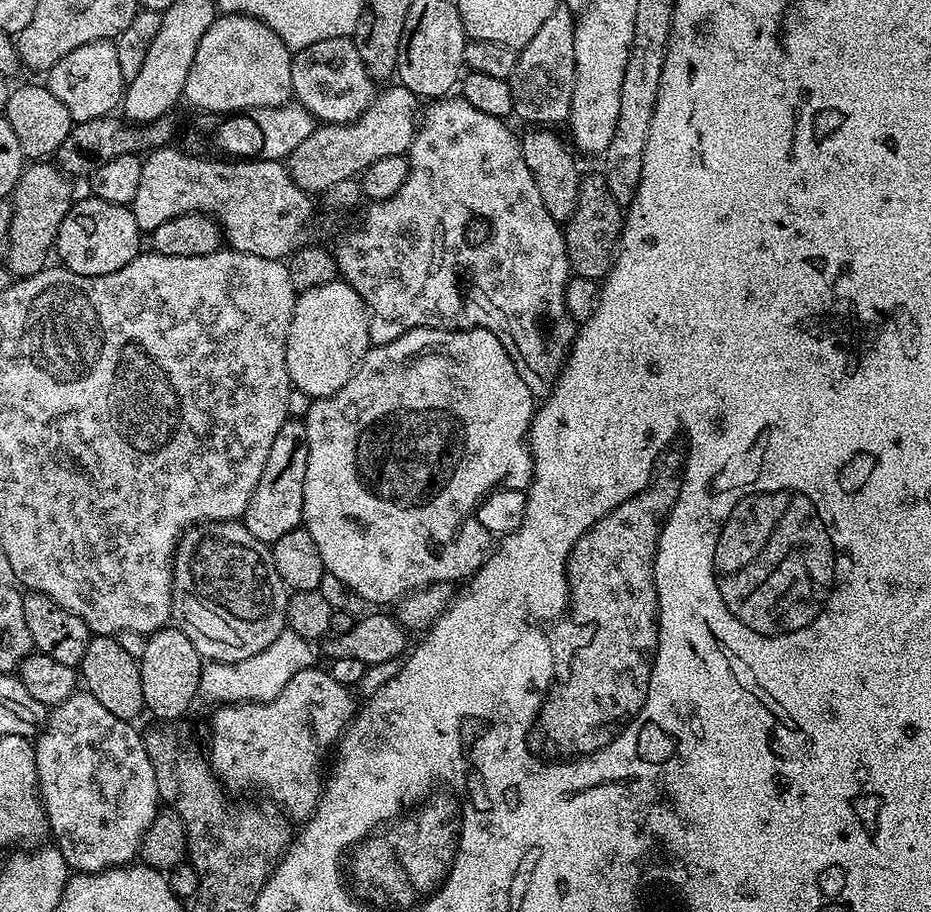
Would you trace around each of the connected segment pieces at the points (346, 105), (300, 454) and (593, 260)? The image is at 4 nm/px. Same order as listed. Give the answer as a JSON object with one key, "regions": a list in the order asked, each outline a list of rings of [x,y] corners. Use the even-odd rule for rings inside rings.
{"regions":[[[[343,36],[326,38],[322,42],[314,42],[314,46],[299,49],[293,55],[290,66],[290,82],[295,103],[303,105],[306,110],[310,110],[310,114],[316,117],[317,121],[326,124],[349,124],[350,121],[356,120],[369,108],[378,93],[377,85],[367,74],[361,75],[360,92],[352,92],[352,75],[355,74],[356,68],[358,72],[353,45]]],[[[290,418],[278,430],[274,443],[270,445],[270,458],[266,458],[266,470],[262,470],[262,478],[246,506],[242,522],[254,538],[271,546],[282,534],[290,534],[290,530],[301,527],[304,511],[304,487],[306,486],[306,426],[303,419]]],[[[585,175],[580,181],[574,214],[563,225],[569,269],[587,280],[603,281],[612,269],[621,227],[622,205],[610,194],[610,186],[606,186],[603,175]]]]}

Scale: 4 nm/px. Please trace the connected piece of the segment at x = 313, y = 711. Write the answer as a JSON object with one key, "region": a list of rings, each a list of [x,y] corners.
{"region":[[[313,666],[298,670],[286,682],[286,690],[267,704],[217,707],[208,728],[212,749],[206,752],[216,779],[233,793],[257,788],[281,804],[293,821],[307,820],[320,801],[326,761],[358,711],[357,697],[348,692],[345,685],[334,682],[331,671]]]}

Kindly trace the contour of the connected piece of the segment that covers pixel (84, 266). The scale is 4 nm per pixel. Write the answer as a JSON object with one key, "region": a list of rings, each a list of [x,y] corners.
{"region":[[[88,194],[85,200],[77,199],[71,210],[62,218],[54,245],[55,255],[60,255],[59,263],[74,274],[101,276],[122,270],[142,251],[142,233],[138,222],[134,222],[131,207],[111,204],[102,198]]]}

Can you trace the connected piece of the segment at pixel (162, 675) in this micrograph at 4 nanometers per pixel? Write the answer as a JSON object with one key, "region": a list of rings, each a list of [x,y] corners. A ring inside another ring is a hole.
{"region":[[[165,626],[148,636],[146,654],[142,654],[142,694],[144,707],[153,712],[160,722],[176,722],[180,715],[200,696],[202,658],[194,650],[194,642],[178,626]]]}

